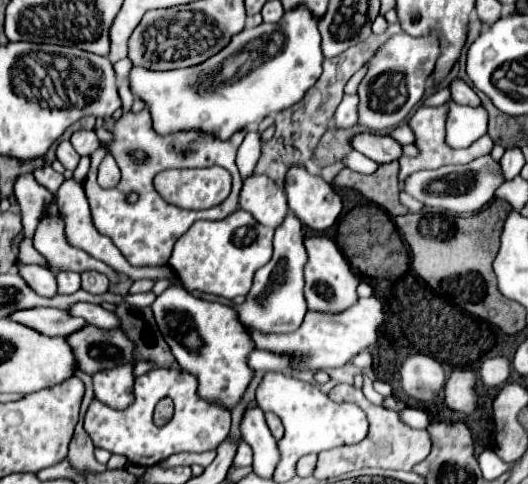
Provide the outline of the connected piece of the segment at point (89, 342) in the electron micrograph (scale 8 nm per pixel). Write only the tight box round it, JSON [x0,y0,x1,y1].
[68,325,136,375]

